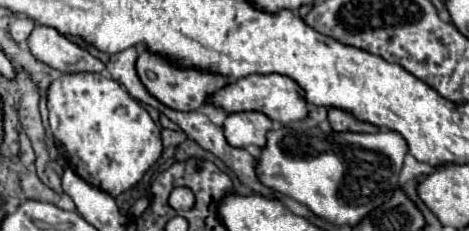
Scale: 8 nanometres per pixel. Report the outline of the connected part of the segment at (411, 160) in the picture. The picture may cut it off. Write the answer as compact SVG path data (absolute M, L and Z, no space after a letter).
M407 153L399 175L399 186L402 187L408 181L415 179L421 174L422 170L423 174L429 175L431 172L434 172L434 167L417 161L412 155Z

